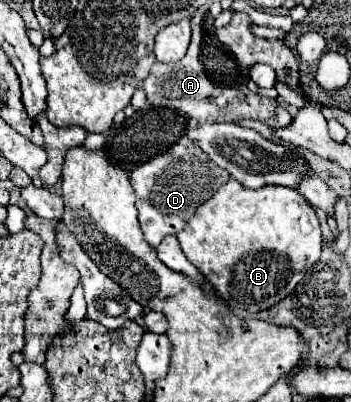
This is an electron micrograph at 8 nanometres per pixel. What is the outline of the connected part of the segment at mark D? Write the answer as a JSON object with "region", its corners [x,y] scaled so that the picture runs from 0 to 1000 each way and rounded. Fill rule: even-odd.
{"region":[[[521,341],[476,381],[396,410],[373,430],[373,460],[390,480],[385,510],[396,520],[396,555],[425,609],[447,614],[464,590],[510,580],[556,535],[561,510],[584,505],[601,480],[647,450],[647,425],[624,420],[538,341]]]}

